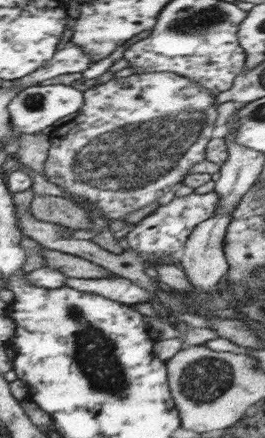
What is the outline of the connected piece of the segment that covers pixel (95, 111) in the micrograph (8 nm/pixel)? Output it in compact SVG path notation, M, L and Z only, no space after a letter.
M175 73L133 74L103 85L94 83L84 91L85 103L76 118L56 127L49 136L50 148L44 164L49 181L61 187L68 197L92 203L89 215L93 228L70 229L69 235L91 240L99 231L109 228L110 221L124 220L126 215L154 203L167 191L176 190L187 173L206 160L206 145L214 139L214 123L218 123L216 95Z

